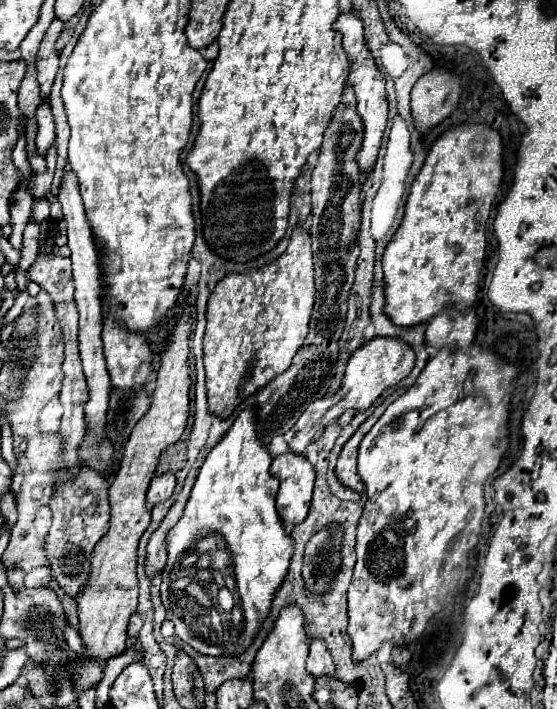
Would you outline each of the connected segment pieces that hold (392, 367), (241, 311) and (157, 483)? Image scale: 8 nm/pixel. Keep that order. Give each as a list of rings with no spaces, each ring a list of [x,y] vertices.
[[[376,337],[372,341],[368,341],[364,347],[360,347],[358,351],[352,353],[348,365],[346,365],[346,375],[342,379],[342,387],[331,397],[317,399],[309,404],[308,409],[304,411],[304,415],[298,419],[298,423],[284,435],[288,447],[292,453],[304,455],[306,447],[316,441],[324,427],[328,427],[328,423],[338,421],[348,409],[354,413],[362,413],[366,411],[388,387],[400,383],[414,367],[414,351],[392,337]]]
[[[296,227],[294,233],[292,233],[292,239],[290,239],[290,245],[286,249],[286,253],[276,259],[274,263],[270,263],[268,267],[262,267],[258,271],[248,271],[248,273],[230,273],[226,275],[212,291],[210,299],[208,299],[208,311],[206,311],[206,319],[208,319],[208,325],[206,325],[206,333],[204,333],[204,369],[206,369],[206,393],[208,393],[208,411],[220,419],[228,419],[234,409],[246,399],[250,397],[252,393],[256,393],[258,389],[266,387],[276,375],[288,371],[296,351],[300,349],[300,343],[304,343],[306,335],[308,335],[308,323],[310,323],[310,315],[312,315],[312,305],[314,305],[314,295],[316,295],[316,289],[314,289],[314,263],[312,263],[312,249],[310,249],[310,235],[308,231],[304,231],[302,227]]]
[[[164,473],[164,475],[154,477],[148,487],[148,493],[146,493],[148,503],[156,505],[156,503],[166,501],[174,493],[174,487],[176,487],[176,477],[172,473]]]

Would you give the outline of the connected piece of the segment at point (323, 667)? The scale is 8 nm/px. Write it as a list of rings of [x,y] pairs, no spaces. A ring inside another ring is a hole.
[[[322,639],[310,641],[310,655],[306,661],[306,671],[314,677],[334,677],[334,663]]]

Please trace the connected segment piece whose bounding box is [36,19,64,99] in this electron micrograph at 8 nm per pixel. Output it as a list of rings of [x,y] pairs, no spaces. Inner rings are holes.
[[[54,19],[50,29],[46,31],[46,37],[40,43],[40,51],[36,55],[36,69],[38,69],[38,83],[40,83],[40,97],[48,99],[50,97],[50,89],[54,83],[54,77],[58,73],[58,53],[54,49],[56,39],[62,33],[62,21]]]

